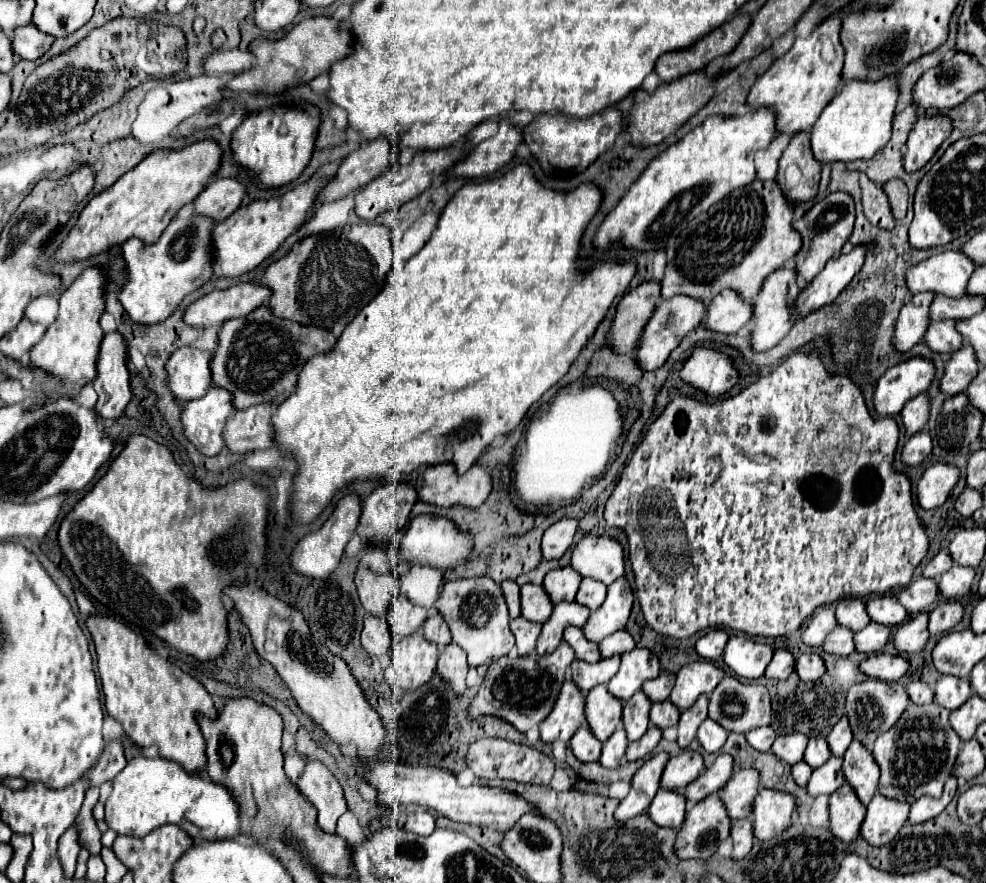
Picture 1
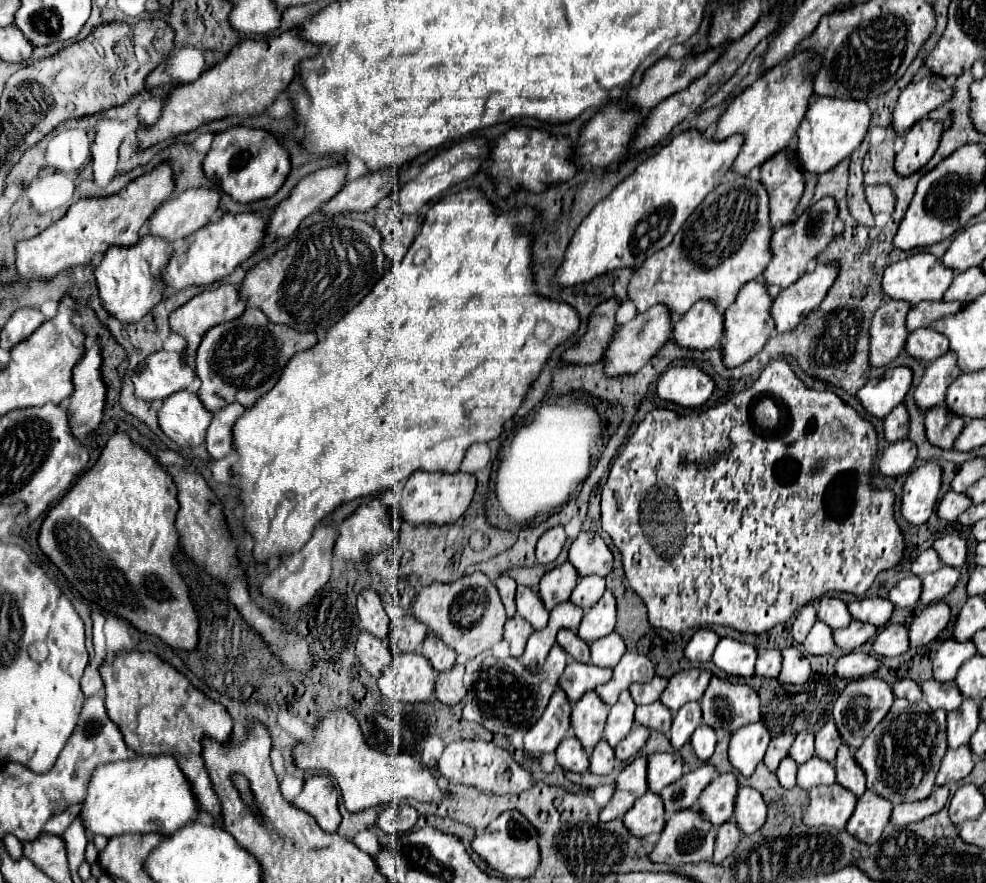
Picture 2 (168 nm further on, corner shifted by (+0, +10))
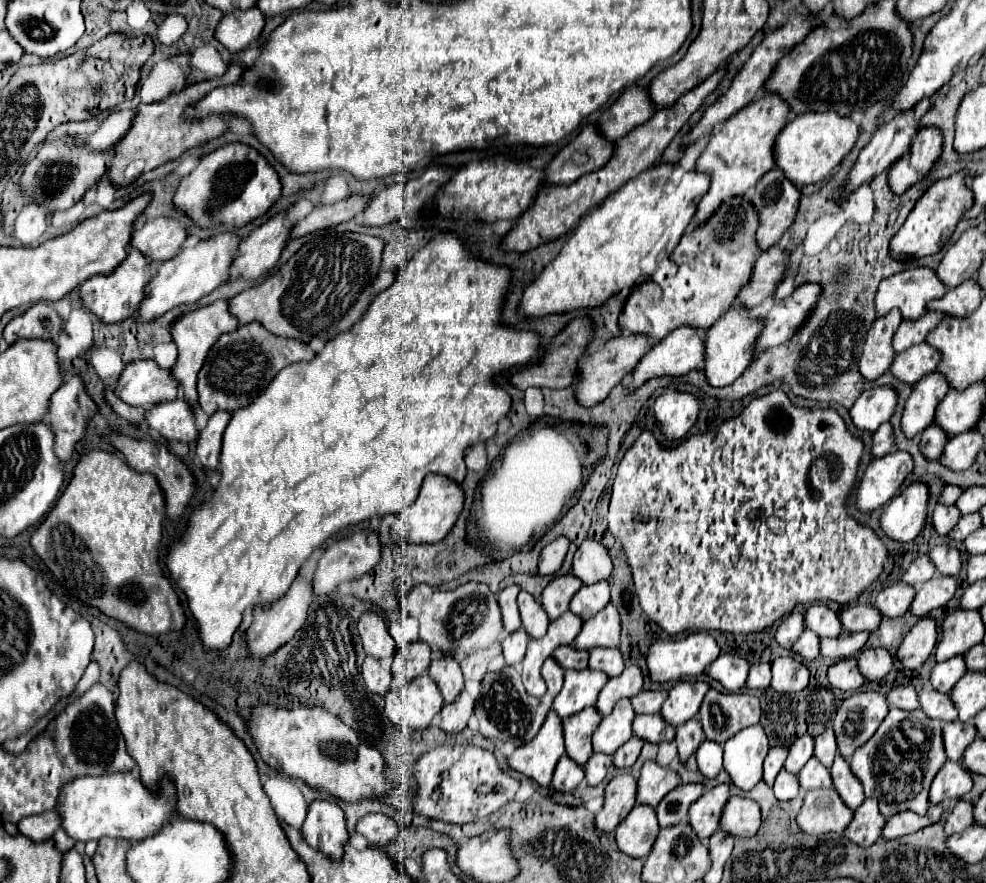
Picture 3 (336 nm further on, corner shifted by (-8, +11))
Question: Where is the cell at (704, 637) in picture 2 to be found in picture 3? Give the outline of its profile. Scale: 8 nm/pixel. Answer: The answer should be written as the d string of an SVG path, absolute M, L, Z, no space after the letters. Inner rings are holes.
M692 633L684 639L664 639L654 641L646 653L646 667L648 675L654 683L666 683L666 681L680 681L684 677L698 677L704 673L704 669L720 655L720 647L716 645L714 637L708 633Z

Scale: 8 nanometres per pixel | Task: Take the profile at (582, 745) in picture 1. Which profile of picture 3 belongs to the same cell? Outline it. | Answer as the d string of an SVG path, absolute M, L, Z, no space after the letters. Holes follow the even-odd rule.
M560 757L556 769L554 769L554 777L552 777L552 789L560 791L560 793L568 793L574 791L584 779L584 769L580 765L576 765L570 757Z

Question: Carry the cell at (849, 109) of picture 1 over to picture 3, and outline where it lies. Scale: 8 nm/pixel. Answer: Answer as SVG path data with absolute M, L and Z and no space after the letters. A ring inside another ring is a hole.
M802 113L796 115L776 137L774 143L774 163L796 187L820 183L832 169L850 153L858 139L858 125L848 117L830 113Z

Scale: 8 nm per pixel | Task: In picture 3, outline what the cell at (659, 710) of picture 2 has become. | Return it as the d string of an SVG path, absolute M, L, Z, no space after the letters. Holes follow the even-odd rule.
M636 715L632 721L632 735L642 741L660 745L662 741L674 739L674 727L664 723L660 715Z

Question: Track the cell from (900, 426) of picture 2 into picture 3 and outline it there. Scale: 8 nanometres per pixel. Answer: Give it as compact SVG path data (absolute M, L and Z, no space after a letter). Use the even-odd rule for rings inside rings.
M884 423L880 429L872 435L872 457L884 457L892 451L892 425Z

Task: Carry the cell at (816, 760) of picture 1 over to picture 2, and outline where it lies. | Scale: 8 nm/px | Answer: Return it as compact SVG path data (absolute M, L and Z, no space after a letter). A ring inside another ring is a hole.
M800 732L790 748L790 756L798 762L798 764L804 764L808 762L812 756L814 756L814 734L810 732Z

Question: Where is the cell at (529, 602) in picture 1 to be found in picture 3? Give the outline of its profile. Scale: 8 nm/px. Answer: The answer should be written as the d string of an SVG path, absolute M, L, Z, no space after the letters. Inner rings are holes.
M520 591L518 593L518 609L520 609L520 617L522 617L522 627L528 633L528 637L530 639L544 637L550 621L544 615L542 605L530 593Z

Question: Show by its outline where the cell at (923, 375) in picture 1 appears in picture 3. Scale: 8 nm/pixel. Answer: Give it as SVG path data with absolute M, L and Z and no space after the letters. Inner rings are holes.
M872 387L864 391L850 409L856 429L874 433L896 409L896 391L892 387Z

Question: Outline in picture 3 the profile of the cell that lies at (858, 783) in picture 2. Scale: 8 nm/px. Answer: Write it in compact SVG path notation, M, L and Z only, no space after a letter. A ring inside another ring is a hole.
M838 755L830 767L830 773L832 773L834 789L840 793L840 799L844 801L844 805L848 805L850 809L856 809L864 801L864 791L860 781L856 781L856 777L852 775L846 759Z

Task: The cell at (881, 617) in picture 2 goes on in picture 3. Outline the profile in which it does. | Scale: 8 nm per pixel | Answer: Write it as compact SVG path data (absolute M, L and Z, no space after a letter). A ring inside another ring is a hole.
M854 605L840 613L840 623L846 631L868 631L872 633L880 625L880 611L872 605Z

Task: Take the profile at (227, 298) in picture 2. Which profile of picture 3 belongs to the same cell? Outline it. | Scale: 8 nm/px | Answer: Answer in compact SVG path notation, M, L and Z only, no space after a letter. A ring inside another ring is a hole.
M220 299L220 301L216 301L216 303L208 305L208 307L200 307L196 311L186 313L172 327L172 339L178 345L178 361L172 367L172 377L182 387L184 399L188 401L188 405L192 405L192 407L198 405L198 401L196 401L198 399L196 397L196 377L198 377L198 371L200 371L210 347L216 343L216 339L222 333L230 333L230 331L236 331L236 329L238 329L238 321L236 321L236 317L230 315L228 301L224 301L224 299Z

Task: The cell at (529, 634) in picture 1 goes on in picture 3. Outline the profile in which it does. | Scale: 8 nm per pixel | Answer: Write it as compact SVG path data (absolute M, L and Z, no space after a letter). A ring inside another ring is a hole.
M518 629L516 633L508 633L502 641L502 655L506 665L520 667L526 653L526 645L528 645L528 635L524 633L524 629Z

